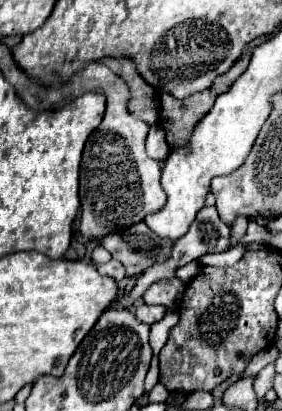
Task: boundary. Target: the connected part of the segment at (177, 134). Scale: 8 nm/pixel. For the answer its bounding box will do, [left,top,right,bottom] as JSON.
[158,42,256,150]

